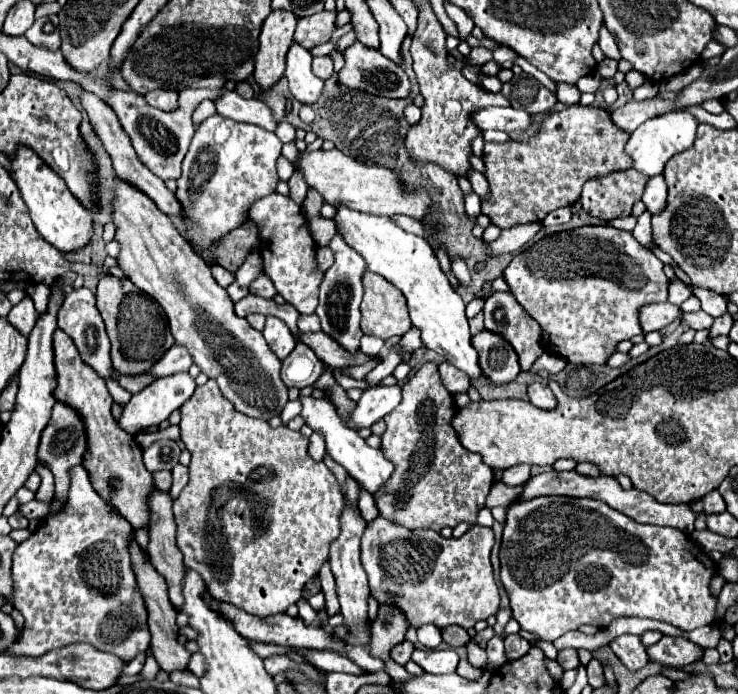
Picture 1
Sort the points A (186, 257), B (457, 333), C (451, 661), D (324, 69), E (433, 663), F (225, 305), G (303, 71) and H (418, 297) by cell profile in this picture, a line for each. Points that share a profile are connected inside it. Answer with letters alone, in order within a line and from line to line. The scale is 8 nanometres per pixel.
A F
B H
C E
D
G

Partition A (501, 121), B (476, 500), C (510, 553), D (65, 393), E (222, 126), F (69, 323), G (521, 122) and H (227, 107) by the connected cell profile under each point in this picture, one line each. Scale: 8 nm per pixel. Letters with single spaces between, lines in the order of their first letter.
A G
B
C
D
E
F
H

